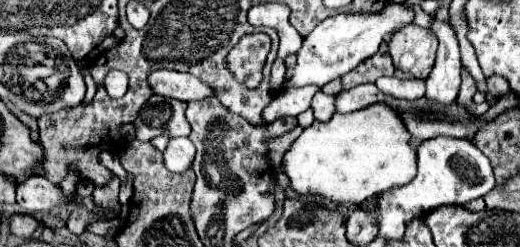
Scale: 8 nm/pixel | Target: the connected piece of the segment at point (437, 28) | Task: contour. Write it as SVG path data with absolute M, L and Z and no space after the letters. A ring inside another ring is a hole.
M433 18L431 30L439 40L437 62L427 78L427 98L435 102L455 102L461 84L461 60L459 42L447 22Z

